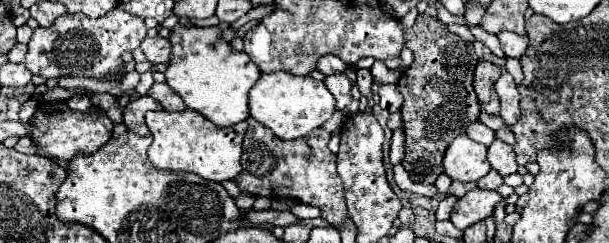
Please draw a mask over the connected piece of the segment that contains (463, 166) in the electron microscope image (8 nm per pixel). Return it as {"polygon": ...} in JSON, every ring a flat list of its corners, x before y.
{"polygon":[[458,135,446,149,444,173,454,181,478,181,490,171,486,147,472,141,468,135]]}

